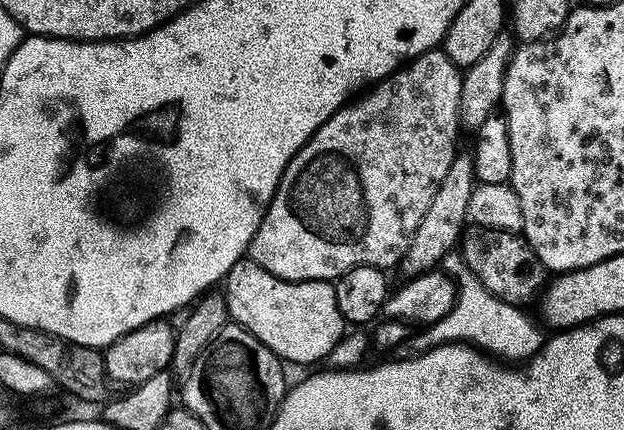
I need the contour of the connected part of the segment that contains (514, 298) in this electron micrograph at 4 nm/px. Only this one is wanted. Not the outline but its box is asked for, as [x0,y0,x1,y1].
[458,225,546,309]

